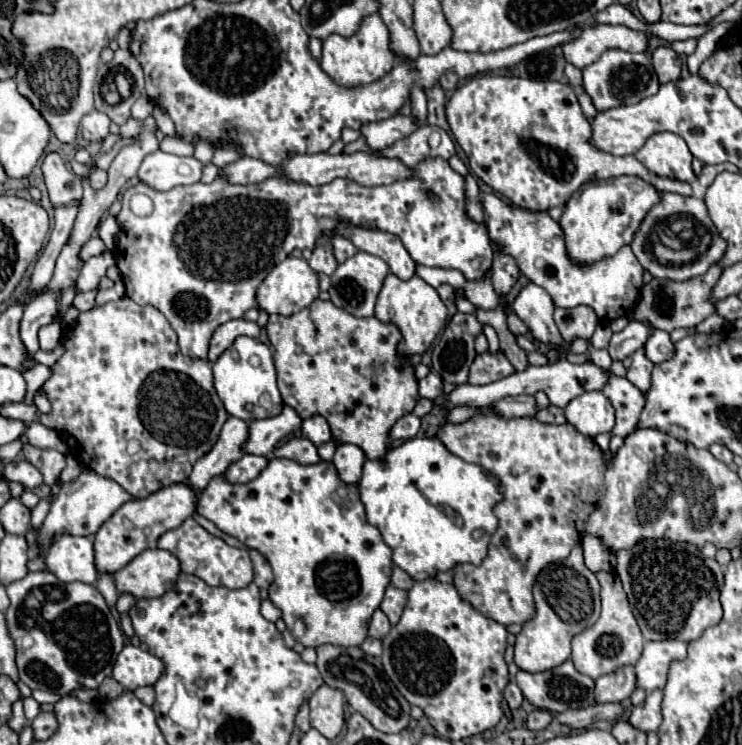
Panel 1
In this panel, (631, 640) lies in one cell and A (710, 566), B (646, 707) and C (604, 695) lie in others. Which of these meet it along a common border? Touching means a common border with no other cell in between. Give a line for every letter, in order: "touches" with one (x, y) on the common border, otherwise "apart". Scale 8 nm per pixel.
A: touches (631, 607)
B: apart
C: touches (614, 671)

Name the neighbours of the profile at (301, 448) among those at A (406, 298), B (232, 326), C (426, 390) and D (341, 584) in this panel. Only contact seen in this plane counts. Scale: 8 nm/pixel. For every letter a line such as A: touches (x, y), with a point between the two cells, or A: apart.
A: apart
B: apart
C: apart
D: touches (296, 460)

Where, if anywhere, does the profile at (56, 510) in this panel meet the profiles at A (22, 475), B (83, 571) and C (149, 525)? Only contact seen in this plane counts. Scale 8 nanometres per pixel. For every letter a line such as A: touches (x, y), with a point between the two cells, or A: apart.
A: apart
B: touches (77, 535)
C: touches (110, 516)

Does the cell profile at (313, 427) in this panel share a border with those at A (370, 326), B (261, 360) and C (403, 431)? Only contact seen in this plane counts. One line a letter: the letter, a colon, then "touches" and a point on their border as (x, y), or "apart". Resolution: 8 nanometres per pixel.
A: touches (325, 419)
B: apart
C: apart

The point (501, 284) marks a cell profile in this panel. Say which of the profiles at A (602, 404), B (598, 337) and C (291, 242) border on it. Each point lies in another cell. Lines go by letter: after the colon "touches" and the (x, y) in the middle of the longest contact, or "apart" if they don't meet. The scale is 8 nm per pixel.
A: apart
B: apart
C: touches (493, 257)

